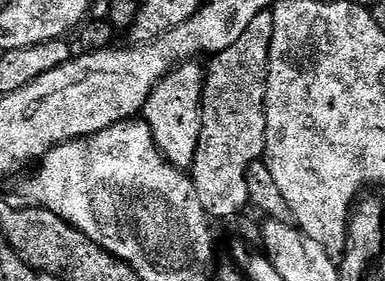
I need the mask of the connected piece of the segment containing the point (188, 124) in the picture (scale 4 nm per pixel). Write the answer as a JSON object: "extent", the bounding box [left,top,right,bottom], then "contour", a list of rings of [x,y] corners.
{"extent":[142,62,206,170],"contour":[[[189,62],[180,65],[176,71],[162,78],[148,95],[142,109],[142,117],[148,125],[147,131],[153,138],[160,155],[176,169],[186,170],[195,159],[196,147],[200,141],[202,127],[202,97],[204,94],[204,77],[206,75],[199,63]]]}

